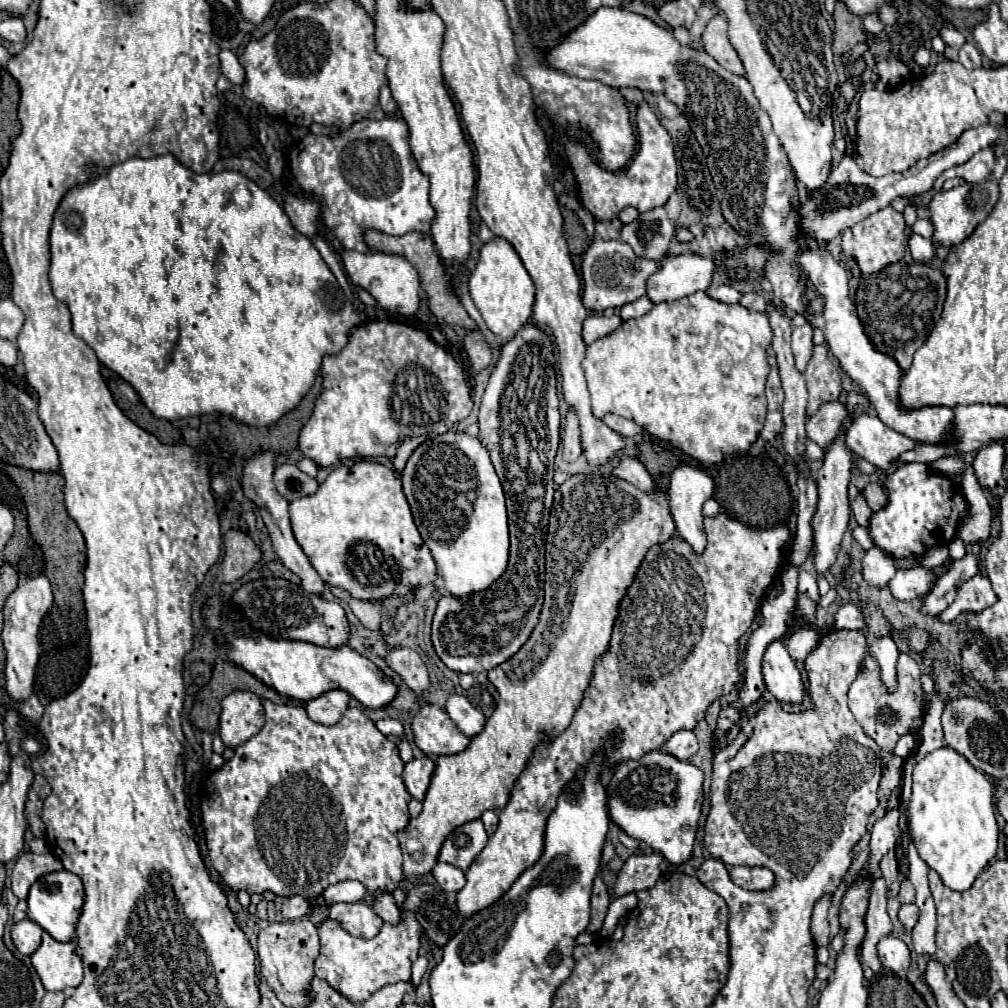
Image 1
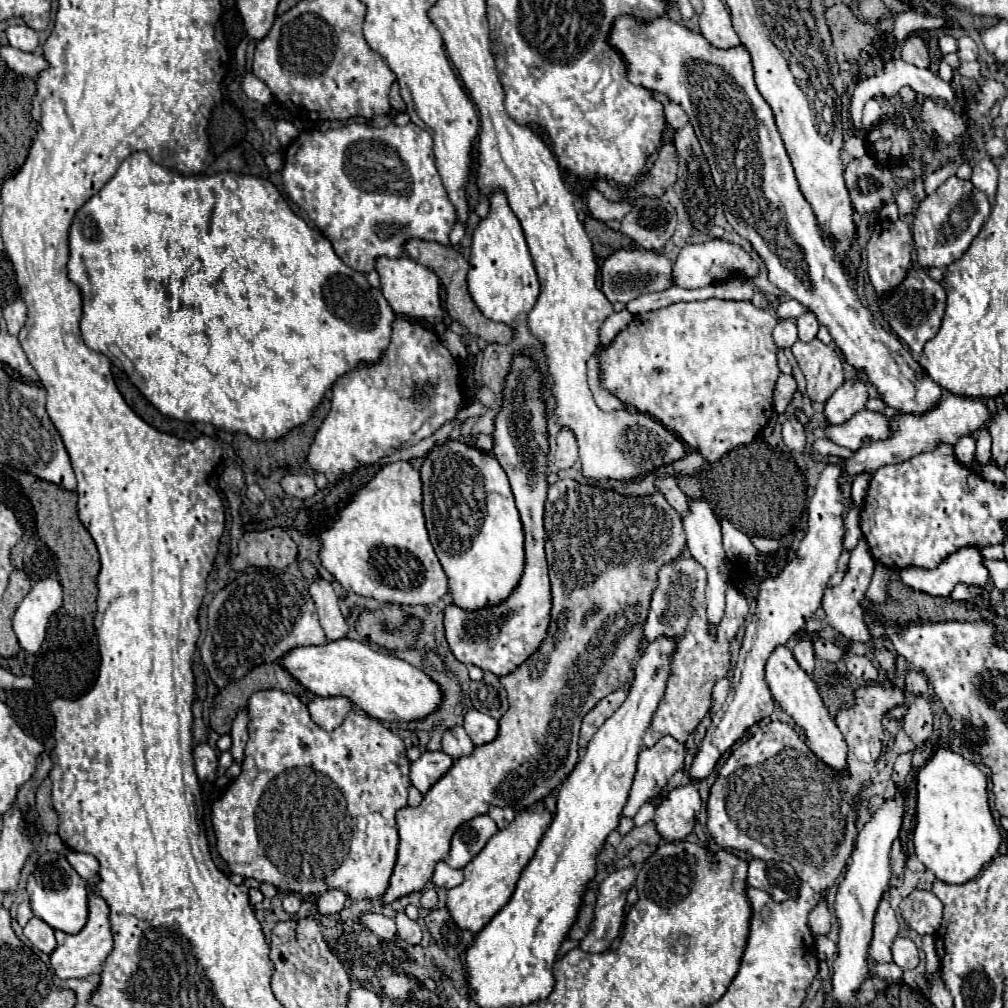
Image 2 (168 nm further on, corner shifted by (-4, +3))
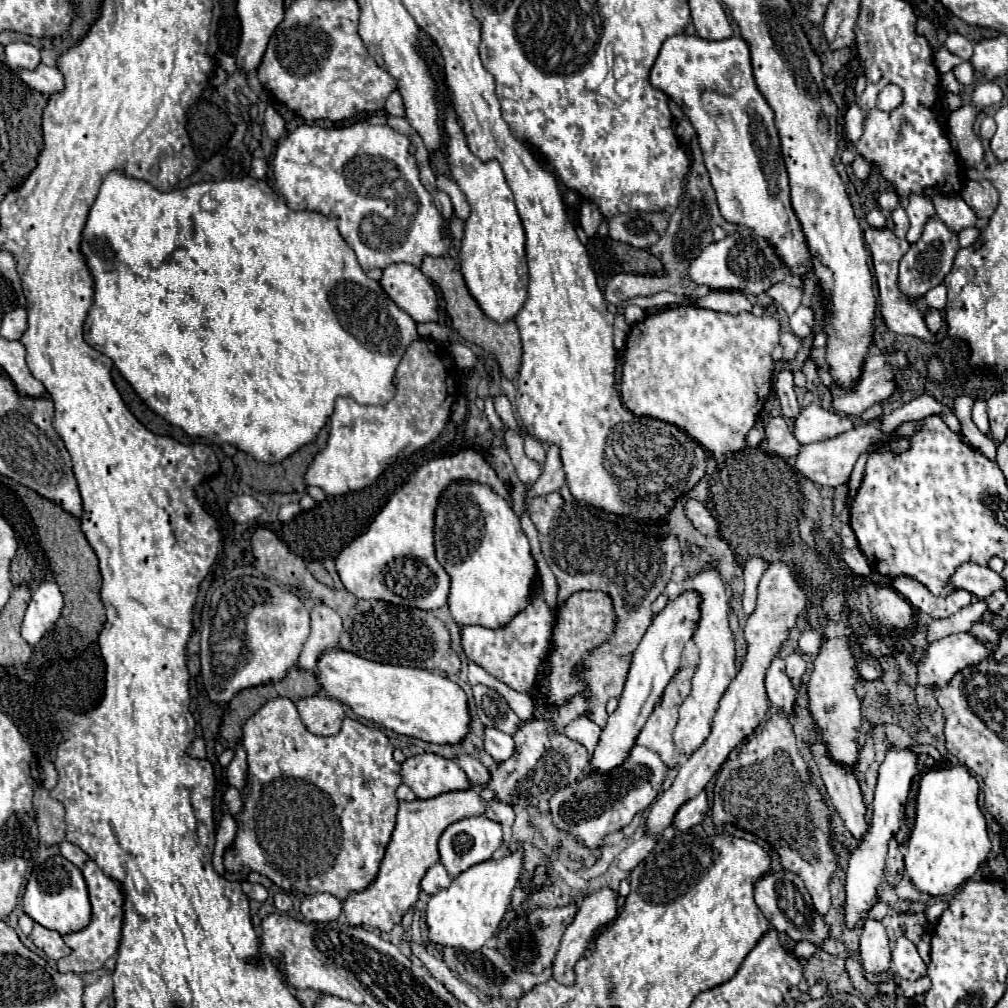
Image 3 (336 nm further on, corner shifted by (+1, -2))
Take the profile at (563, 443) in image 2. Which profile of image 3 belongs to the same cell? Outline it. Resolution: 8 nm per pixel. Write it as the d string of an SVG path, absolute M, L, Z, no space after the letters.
M549 447L547 451L547 461L543 467L543 475L537 479L537 483L531 487L529 497L533 495L547 495L553 491L559 491L565 485L565 471L561 467L561 457L557 447Z

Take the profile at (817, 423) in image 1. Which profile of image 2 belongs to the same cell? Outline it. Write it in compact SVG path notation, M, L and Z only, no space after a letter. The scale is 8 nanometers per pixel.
M848 380L844 382L834 394L832 398L826 402L824 408L824 418L830 426L838 426L844 424L846 420L850 420L856 412L864 410L864 404L868 400L868 392L866 392L866 384L860 380Z

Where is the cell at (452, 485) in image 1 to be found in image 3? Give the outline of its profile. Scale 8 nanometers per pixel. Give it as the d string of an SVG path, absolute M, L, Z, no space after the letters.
M453 483L445 489L435 517L435 547L439 563L451 577L449 609L457 627L463 629L467 625L481 625L487 629L499 629L531 603L533 585L539 577L537 563L511 505L491 491L491 487L481 483Z

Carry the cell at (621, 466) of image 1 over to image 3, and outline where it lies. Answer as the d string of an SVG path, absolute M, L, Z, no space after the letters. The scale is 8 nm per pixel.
M687 499L685 503L685 511L689 515L689 519L693 521L693 525L707 537L717 537L719 535L719 525L717 525L717 519L711 515L711 511L699 503L699 501L693 501L693 499Z

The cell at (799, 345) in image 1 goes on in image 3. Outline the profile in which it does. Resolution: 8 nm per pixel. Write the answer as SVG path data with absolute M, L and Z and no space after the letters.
M799 307L793 315L791 315L791 329L797 337L805 339L807 335L813 333L815 329L815 313L811 307Z

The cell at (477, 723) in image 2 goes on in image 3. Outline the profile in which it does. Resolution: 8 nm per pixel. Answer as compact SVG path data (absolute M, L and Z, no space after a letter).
M493 727L485 729L485 751L497 761L505 761L515 755L515 741L511 735L505 735L503 731L497 731Z

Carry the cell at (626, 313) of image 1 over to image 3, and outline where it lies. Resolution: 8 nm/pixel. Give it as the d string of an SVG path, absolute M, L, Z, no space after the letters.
M711 291L707 297L695 299L695 305L703 309L713 309L713 311L723 311L737 315L741 311L751 311L751 301L741 293L741 291Z

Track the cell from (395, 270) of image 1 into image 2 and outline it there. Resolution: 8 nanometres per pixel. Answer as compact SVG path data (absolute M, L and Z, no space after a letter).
M380 256L380 258L376 258L374 268L380 276L382 294L396 314L404 314L404 316L410 316L410 318L430 318L430 316L442 318L444 312L442 312L440 298L438 298L440 282L438 282L438 276L432 270L424 268L422 264L418 264L416 260L412 260L408 256L402 256L402 258Z

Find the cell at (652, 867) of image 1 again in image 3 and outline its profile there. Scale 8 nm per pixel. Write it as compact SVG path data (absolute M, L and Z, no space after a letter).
M599 889L597 893L589 895L583 899L583 903L577 909L577 915L573 919L573 923L565 929L555 961L553 961L553 979L563 983L563 985L573 985L575 983L575 963L583 957L583 953L587 951L593 935L597 935L597 929L605 927L607 923L611 923L617 917L617 903L615 903L615 893L611 889Z

